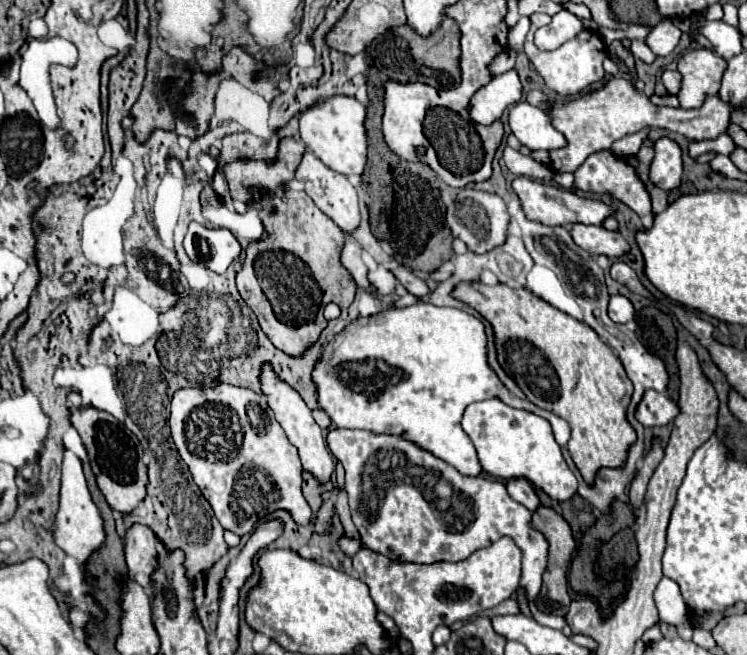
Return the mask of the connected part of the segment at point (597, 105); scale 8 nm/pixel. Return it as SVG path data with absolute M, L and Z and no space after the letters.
M612 77L600 89L590 91L580 97L572 97L570 101L548 101L546 115L550 117L556 131L560 131L568 145L564 149L550 151L550 169L554 173L574 173L584 159L594 153L608 149L614 141L632 135L644 127L662 127L674 133L688 137L690 141L714 139L722 135L730 123L730 105L720 101L716 95L708 97L700 109L682 109L682 107L658 107L654 105L642 91L634 87L630 77Z

